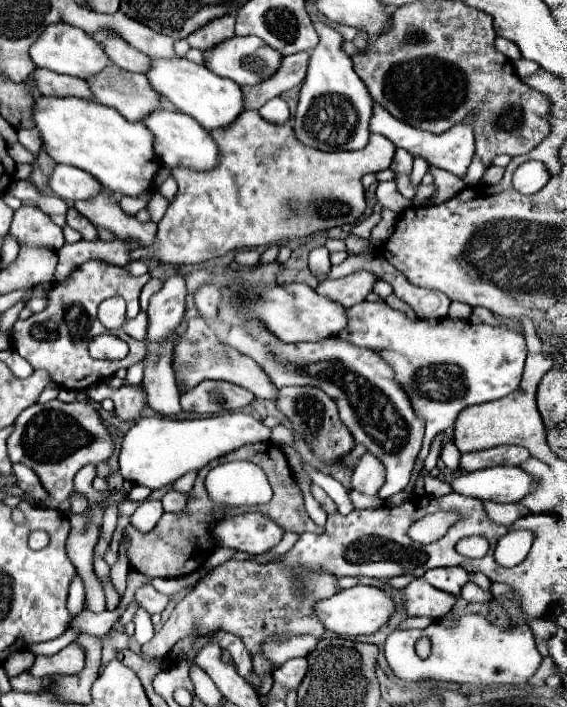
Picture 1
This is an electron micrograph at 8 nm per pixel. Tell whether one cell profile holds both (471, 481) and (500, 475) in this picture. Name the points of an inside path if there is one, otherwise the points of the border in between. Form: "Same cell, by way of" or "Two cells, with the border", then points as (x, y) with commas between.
Same cell, by way of (485, 481)

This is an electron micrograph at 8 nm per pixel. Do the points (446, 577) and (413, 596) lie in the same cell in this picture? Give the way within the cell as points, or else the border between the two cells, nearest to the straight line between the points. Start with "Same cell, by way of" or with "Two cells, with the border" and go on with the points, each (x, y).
Two cells, with the border (422, 577), (434, 588), (454, 594), (457, 597)

